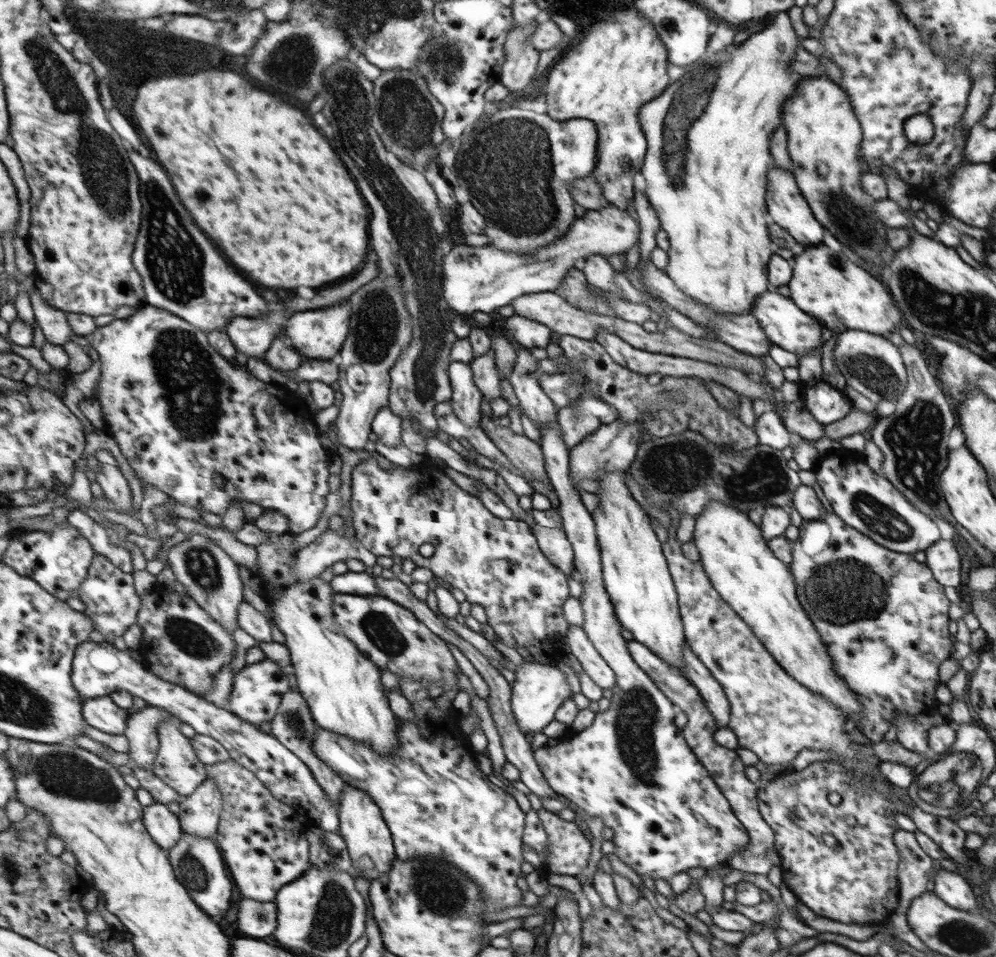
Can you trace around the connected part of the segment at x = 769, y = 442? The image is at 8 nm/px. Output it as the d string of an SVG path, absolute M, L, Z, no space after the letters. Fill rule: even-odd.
M767 410L755 421L754 432L756 432L760 444L778 450L791 444L791 434L776 412Z

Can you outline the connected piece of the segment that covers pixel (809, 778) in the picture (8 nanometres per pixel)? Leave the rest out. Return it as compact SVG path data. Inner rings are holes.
M815 761L810 763L802 771L786 770L777 774L770 782L766 783L759 792L759 808L762 812L763 819L775 830L775 843L777 853L781 856L783 883L789 886L789 889L794 892L797 899L808 906L812 912L818 916L826 916L830 920L838 920L844 924L872 924L872 922L881 922L890 916L896 906L898 906L898 880L897 872L899 865L899 853L896 843L894 843L894 834L901 830L898 824L894 822L892 814L896 814L896 804L890 802L889 798L877 794L873 790L873 784L863 778L861 774L851 774L842 764L833 761ZM836 792L840 794L841 801L838 806L834 806L828 801L828 796Z

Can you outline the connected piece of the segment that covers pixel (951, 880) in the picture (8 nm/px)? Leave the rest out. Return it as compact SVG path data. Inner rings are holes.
M940 869L935 877L933 893L958 910L973 911L978 908L972 886L958 873Z

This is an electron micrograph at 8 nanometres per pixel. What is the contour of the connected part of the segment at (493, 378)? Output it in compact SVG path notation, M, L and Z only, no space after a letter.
M492 348L482 357L473 359L469 365L474 373L474 384L478 387L478 391L484 395L484 398L489 402L501 398L500 377Z

